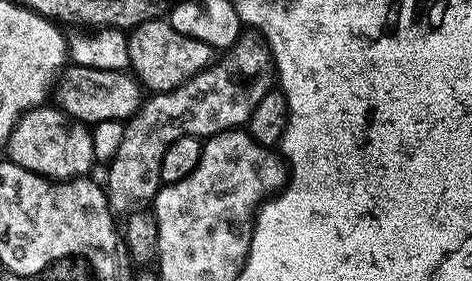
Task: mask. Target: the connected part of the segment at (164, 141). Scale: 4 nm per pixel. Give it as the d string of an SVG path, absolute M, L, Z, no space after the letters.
M243 35L237 42L224 50L220 57L199 73L192 77L175 91L166 93L154 93L137 110L134 117L124 122L125 134L113 153L113 162L109 165L109 178L103 181L103 188L109 199L109 207L114 214L130 215L144 210L157 195L157 190L162 184L161 168L163 167L163 155L171 143L180 137L199 137L208 139L217 133L228 129L242 128L248 122L251 111L255 111L255 103L263 99L275 85L275 70L271 62L265 43L253 35Z

